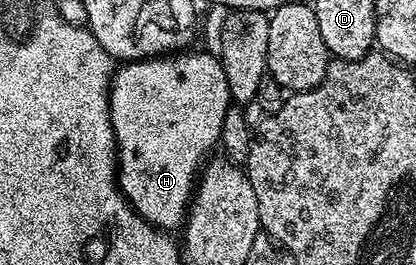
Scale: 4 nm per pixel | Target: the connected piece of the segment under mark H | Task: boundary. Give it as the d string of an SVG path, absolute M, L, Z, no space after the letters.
M192 52L125 62L113 73L108 88L110 124L116 137L116 181L133 210L165 232L179 231L183 227L198 175L209 161L208 153L217 149L222 120L233 105L230 84L226 84L226 72L219 57L215 53L188 53Z

